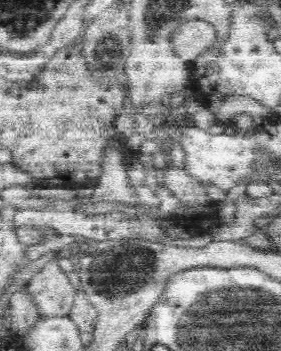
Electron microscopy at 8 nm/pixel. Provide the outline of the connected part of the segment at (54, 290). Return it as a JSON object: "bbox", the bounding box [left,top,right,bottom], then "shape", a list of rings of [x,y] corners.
{"bbox":[27,260,75,319],"shape":[[[57,260],[47,262],[28,283],[27,292],[39,308],[39,319],[69,314],[75,289],[67,274],[59,268]]]}

